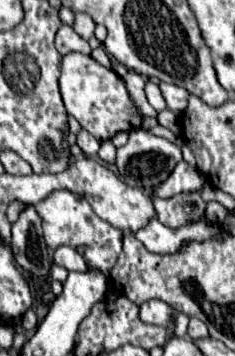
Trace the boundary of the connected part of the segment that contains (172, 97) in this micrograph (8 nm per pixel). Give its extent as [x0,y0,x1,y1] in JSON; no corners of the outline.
[161,82,189,114]

